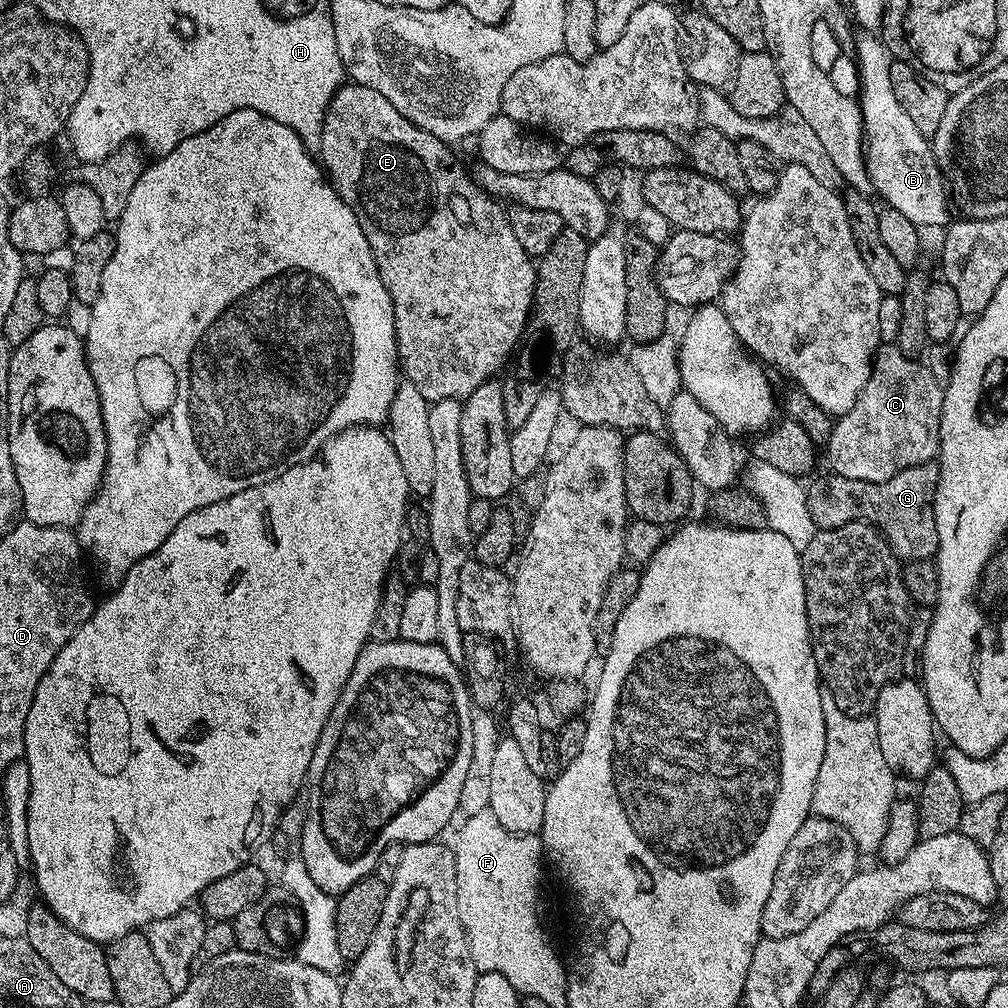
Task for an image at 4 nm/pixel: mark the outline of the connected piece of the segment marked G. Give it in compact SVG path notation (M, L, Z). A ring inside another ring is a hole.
M922 463L899 471L886 482L863 482L829 473L807 487L807 506L817 529L836 529L850 521L864 520L875 525L901 562L935 557L938 546L933 499L936 496L940 468L937 463Z

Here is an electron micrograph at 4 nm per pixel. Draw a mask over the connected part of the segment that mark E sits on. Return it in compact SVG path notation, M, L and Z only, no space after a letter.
M345 83L332 96L330 106L324 115L324 125L320 135L318 160L326 173L326 179L332 188L354 210L362 230L366 234L366 242L370 242L370 250L374 254L374 262L378 266L378 274L390 294L390 302L394 306L394 330L396 331L396 355L403 379L418 386L418 394L430 402L438 400L464 401L467 396L474 394L482 382L493 379L496 371L513 359L514 353L523 337L528 317L532 314L532 299L536 289L536 264L533 257L528 256L508 221L505 205L494 196L483 192L476 181L472 179L469 169L463 168L456 161L449 145L439 140L434 134L422 130L414 122L406 119L402 113L378 90L370 90L370 86Z

